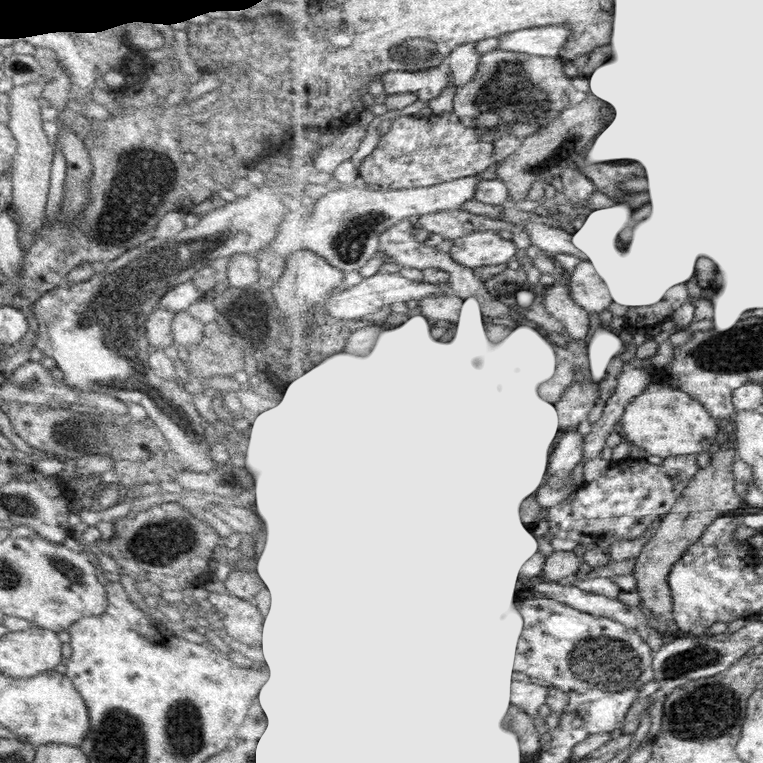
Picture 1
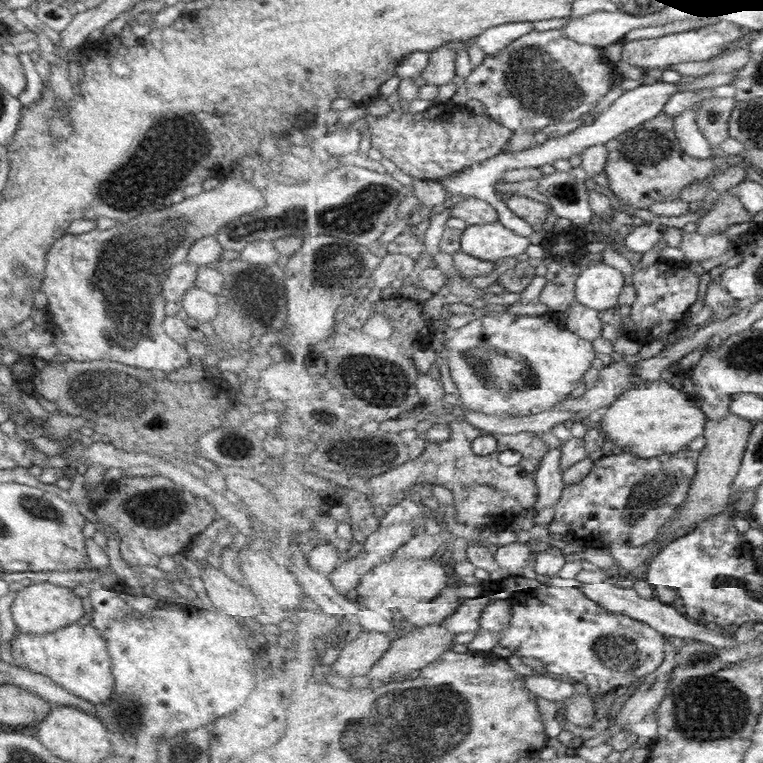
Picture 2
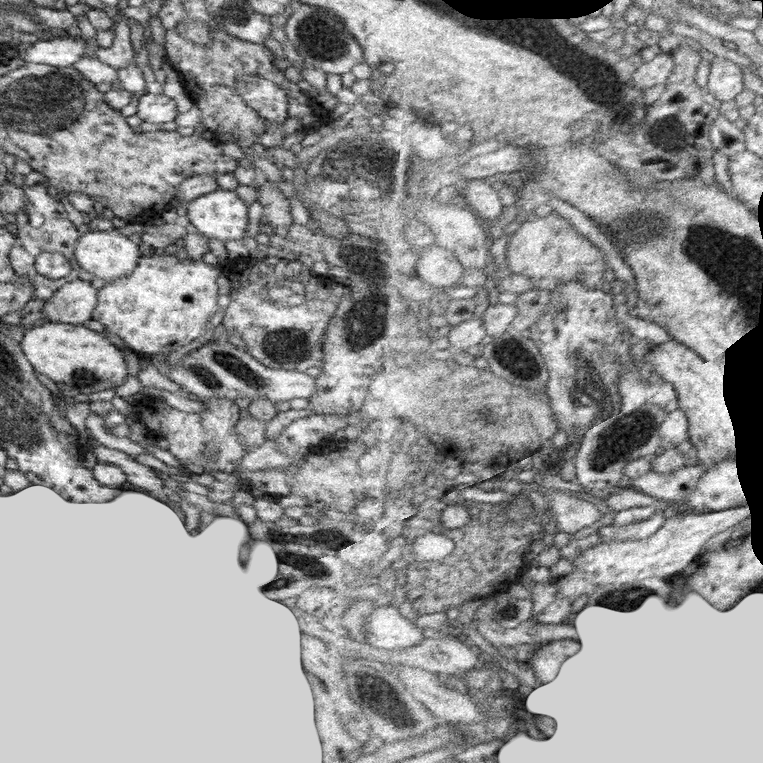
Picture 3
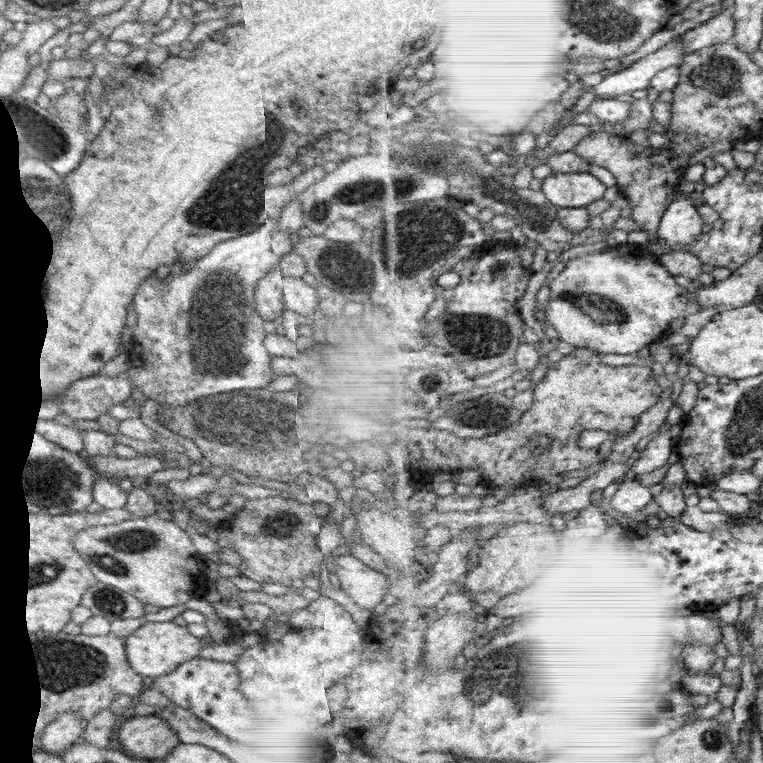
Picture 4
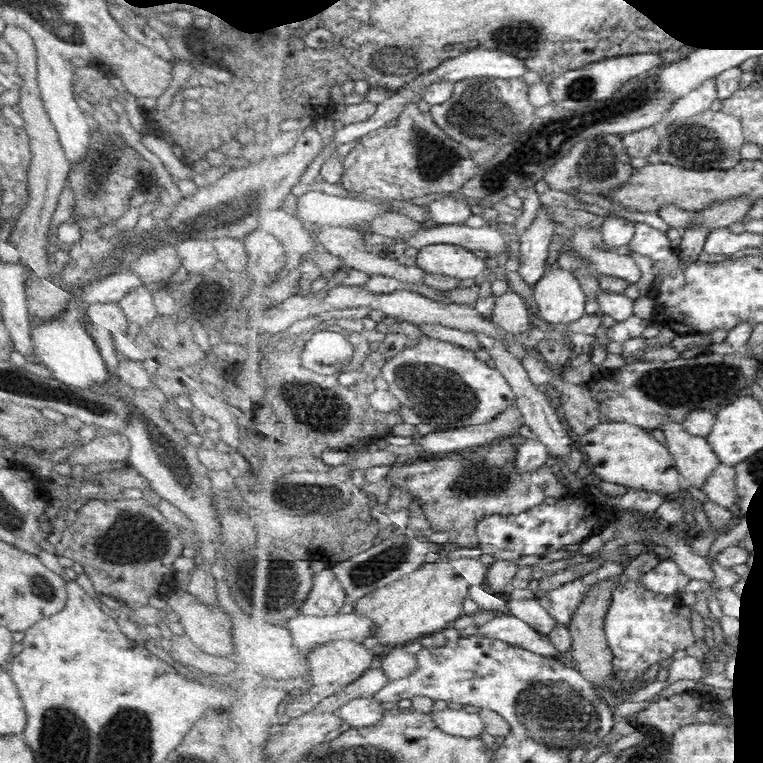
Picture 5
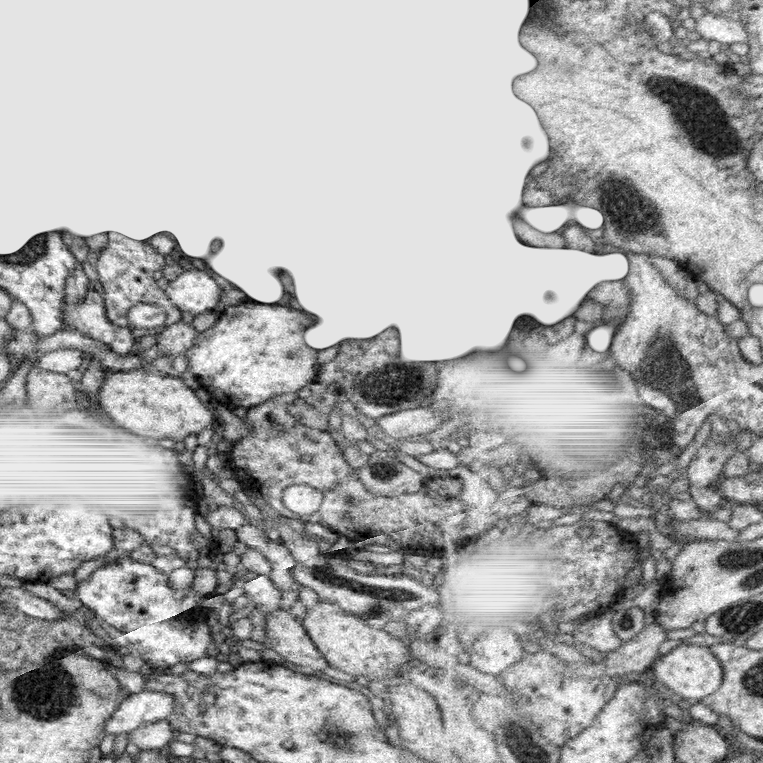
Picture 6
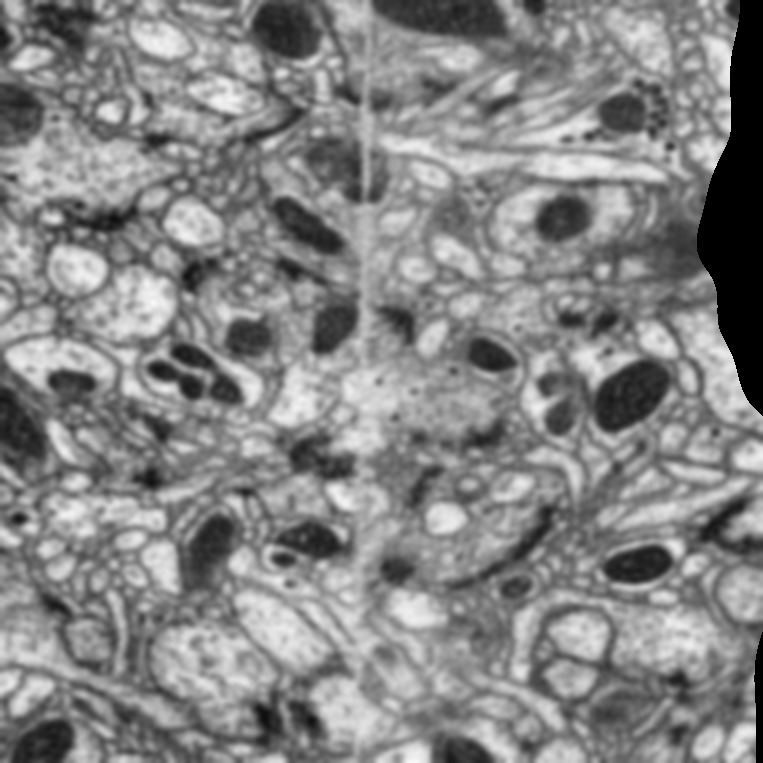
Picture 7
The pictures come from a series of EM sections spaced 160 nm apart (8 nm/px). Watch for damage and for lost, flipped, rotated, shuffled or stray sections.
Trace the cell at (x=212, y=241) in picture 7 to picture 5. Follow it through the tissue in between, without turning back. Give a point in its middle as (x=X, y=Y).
(x=442, y=260)

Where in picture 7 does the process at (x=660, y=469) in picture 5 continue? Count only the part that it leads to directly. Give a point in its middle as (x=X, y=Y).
(x=58, y=367)

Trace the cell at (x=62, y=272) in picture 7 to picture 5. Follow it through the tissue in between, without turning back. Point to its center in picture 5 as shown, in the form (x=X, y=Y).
(x=561, y=299)

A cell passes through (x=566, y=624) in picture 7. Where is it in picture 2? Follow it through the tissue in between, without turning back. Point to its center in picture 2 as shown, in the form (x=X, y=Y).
(x=42, y=607)

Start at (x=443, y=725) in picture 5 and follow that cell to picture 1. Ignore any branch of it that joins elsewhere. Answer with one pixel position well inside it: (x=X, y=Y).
(x=531, y=697)

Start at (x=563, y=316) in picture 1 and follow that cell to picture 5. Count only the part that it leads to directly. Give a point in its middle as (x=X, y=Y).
(x=511, y=312)

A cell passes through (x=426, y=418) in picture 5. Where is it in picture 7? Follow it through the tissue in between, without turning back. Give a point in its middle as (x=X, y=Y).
(x=135, y=307)

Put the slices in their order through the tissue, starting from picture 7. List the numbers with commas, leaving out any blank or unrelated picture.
7, 3, 6, 4, 2, 1, 5

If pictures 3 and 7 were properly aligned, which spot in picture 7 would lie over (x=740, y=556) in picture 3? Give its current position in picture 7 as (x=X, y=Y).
(x=757, y=513)

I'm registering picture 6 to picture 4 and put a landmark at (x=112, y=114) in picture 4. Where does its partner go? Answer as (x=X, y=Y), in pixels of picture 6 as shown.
(x=758, y=119)

